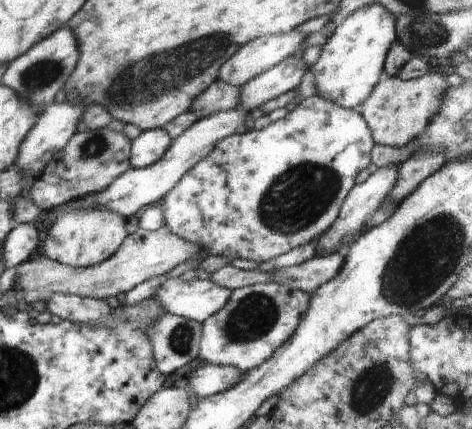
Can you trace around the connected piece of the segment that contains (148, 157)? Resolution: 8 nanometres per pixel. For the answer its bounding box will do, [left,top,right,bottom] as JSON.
[130,128,172,168]

